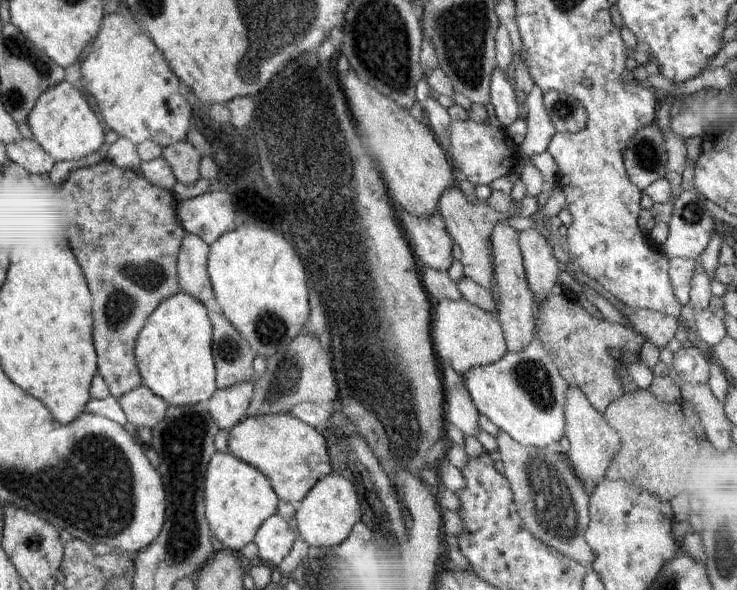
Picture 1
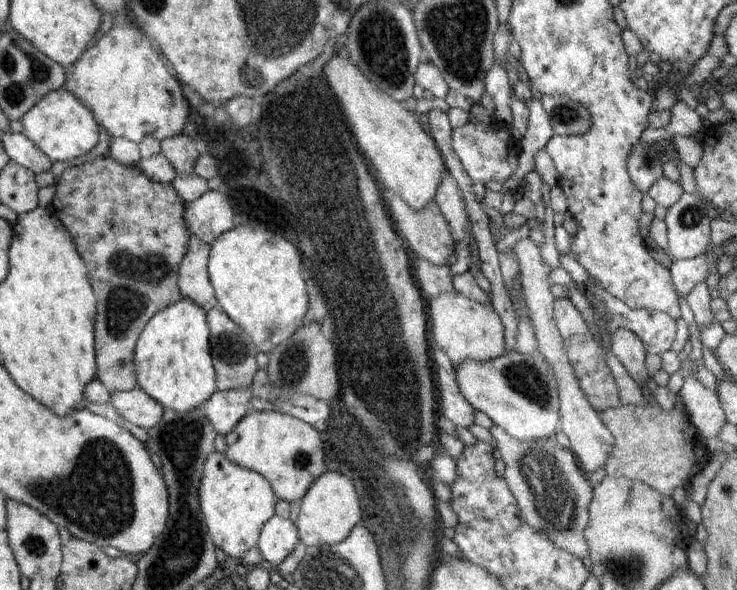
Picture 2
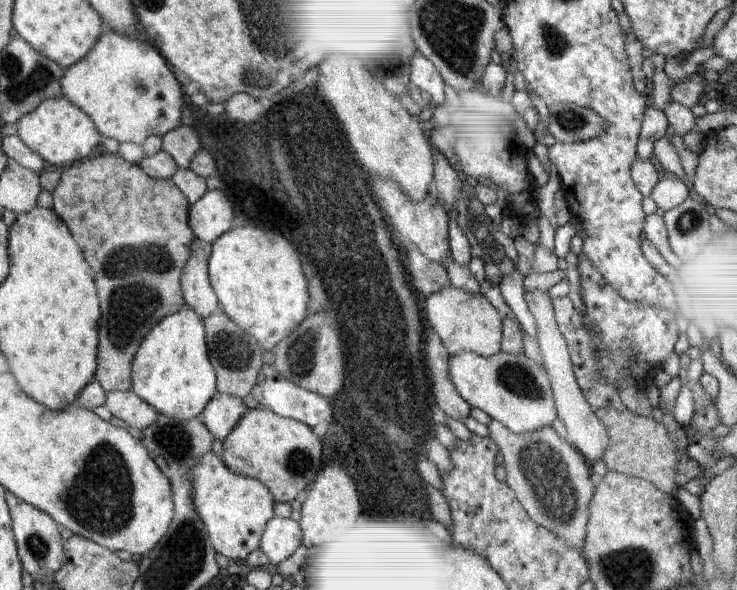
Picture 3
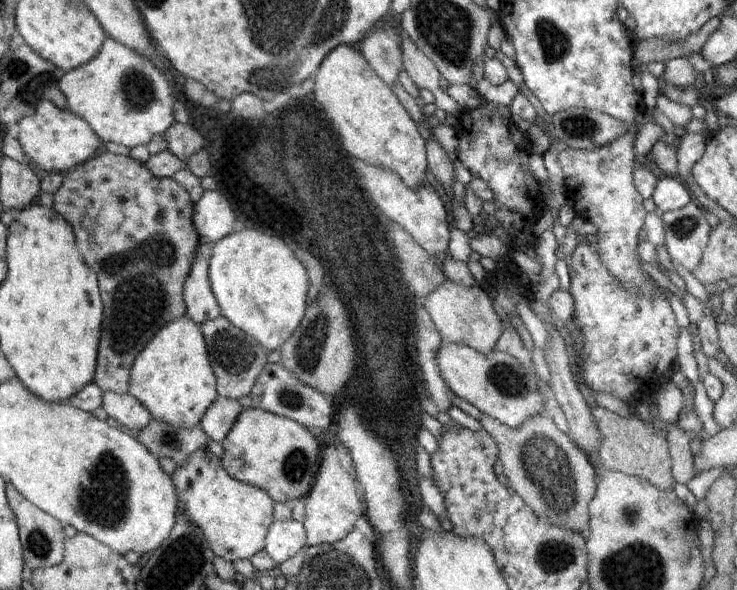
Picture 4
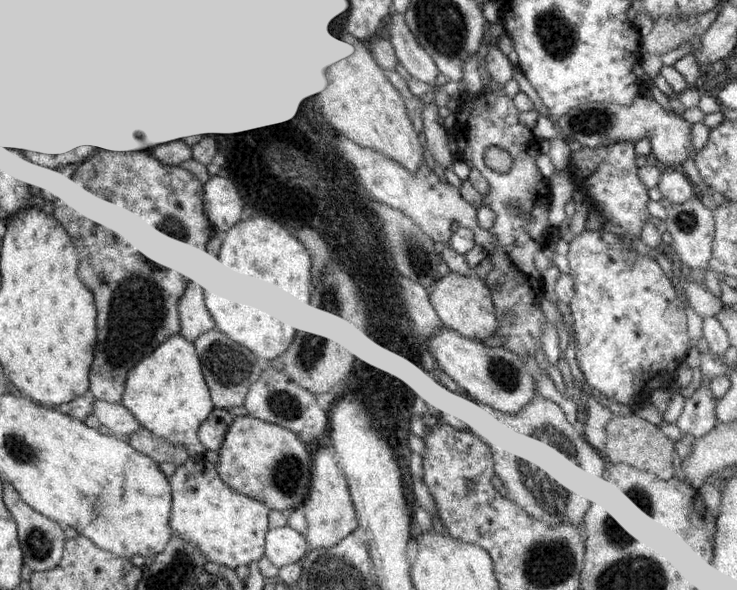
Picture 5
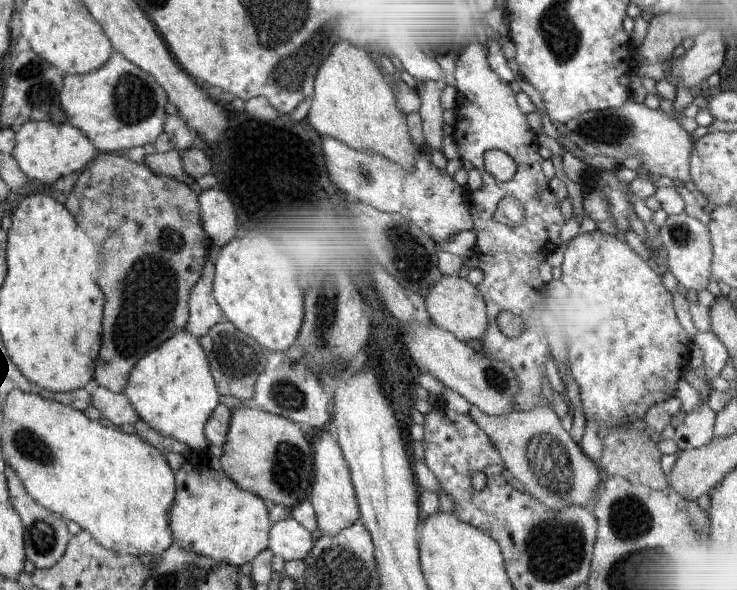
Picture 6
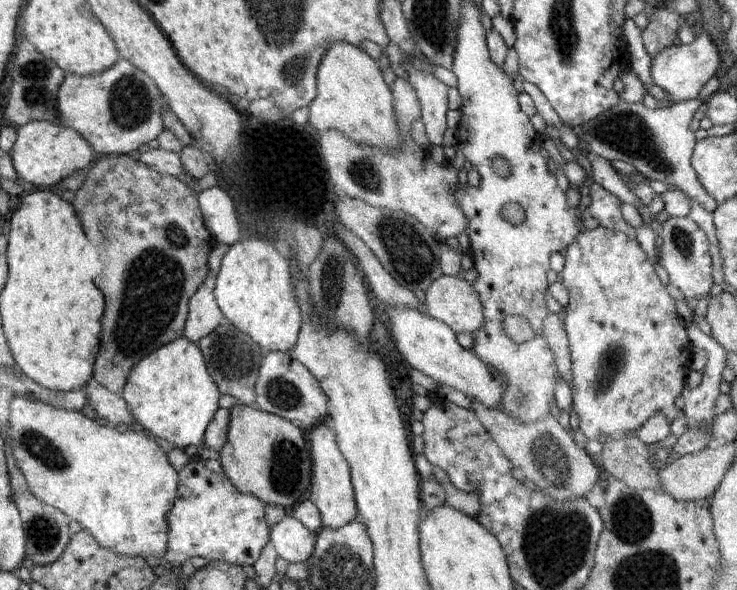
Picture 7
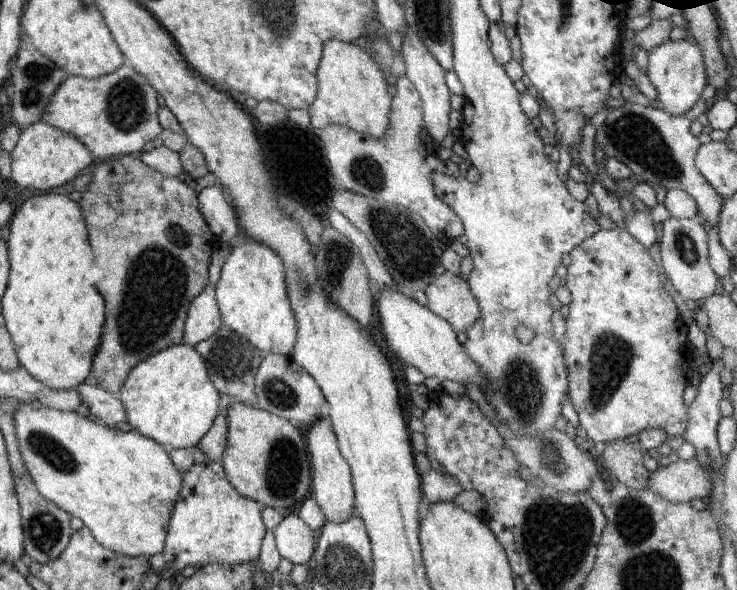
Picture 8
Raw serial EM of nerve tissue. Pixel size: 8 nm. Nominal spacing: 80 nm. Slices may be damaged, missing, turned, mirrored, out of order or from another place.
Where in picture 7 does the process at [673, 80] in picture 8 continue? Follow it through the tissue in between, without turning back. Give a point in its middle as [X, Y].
[681, 71]

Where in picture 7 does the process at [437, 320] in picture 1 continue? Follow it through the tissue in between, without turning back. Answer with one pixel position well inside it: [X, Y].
[455, 303]

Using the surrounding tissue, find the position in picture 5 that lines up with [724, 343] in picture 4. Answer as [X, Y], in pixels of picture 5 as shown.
[729, 335]

